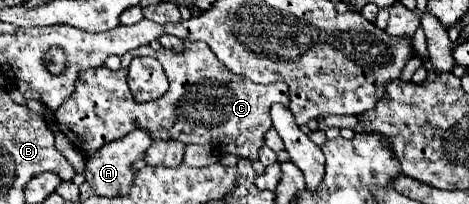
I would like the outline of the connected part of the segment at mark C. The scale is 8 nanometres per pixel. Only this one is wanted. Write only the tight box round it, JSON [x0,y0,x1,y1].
[54,42,288,160]

